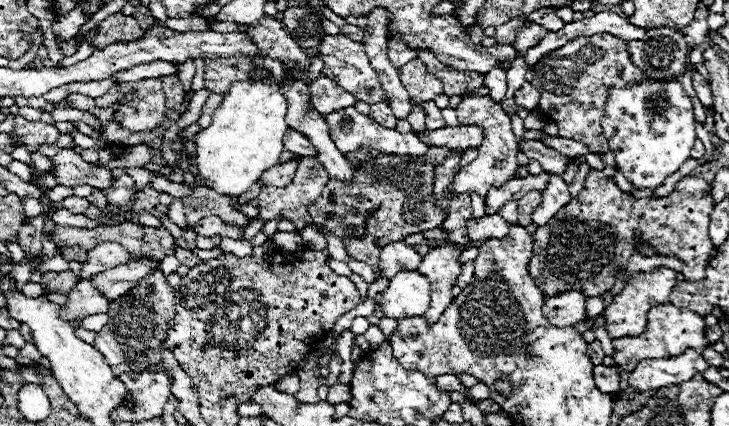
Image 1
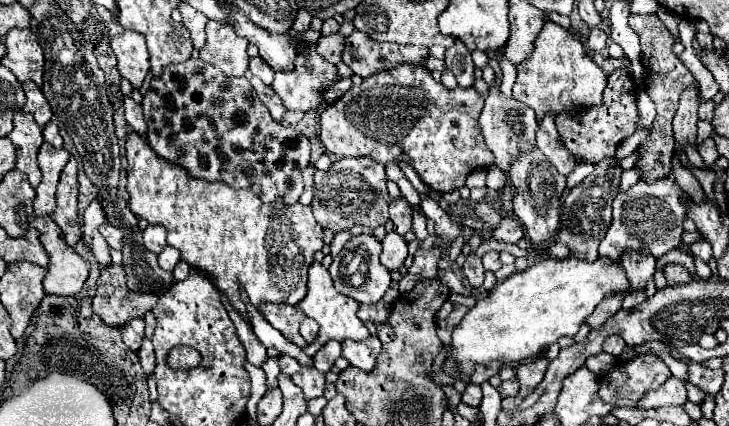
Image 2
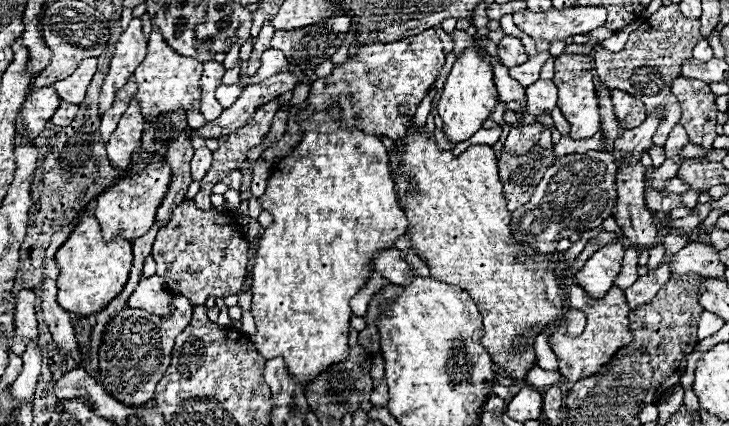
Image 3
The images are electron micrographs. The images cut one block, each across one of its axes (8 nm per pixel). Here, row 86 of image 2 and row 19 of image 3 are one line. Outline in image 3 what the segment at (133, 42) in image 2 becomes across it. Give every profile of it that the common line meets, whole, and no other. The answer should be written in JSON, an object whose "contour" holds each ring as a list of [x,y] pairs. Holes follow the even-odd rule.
{"contour":[[[134,18],[130,22],[130,26],[122,32],[122,36],[116,44],[114,58],[110,60],[110,68],[108,68],[108,74],[104,78],[100,98],[98,98],[100,116],[104,116],[106,110],[114,104],[118,90],[130,80],[132,70],[136,70],[136,66],[144,58],[146,58],[146,38],[142,34],[140,18]]]}

